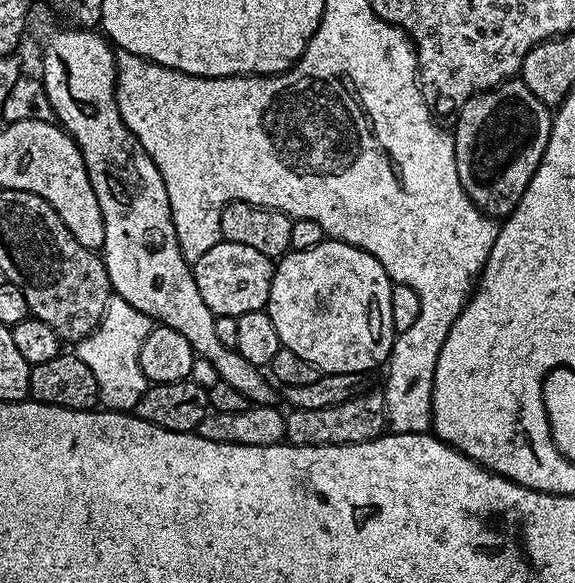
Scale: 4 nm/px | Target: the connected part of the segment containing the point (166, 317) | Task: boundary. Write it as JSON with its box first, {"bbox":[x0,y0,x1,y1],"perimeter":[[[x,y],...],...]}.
{"bbox":[42,26,278,405],"perimeter":[[[75,26],[63,27],[50,33],[44,44],[42,87],[48,95],[53,117],[78,146],[88,171],[90,186],[94,186],[94,194],[98,198],[98,206],[104,219],[102,259],[113,293],[154,322],[159,322],[170,330],[178,330],[178,334],[182,334],[182,338],[190,342],[197,357],[210,360],[223,383],[234,386],[238,394],[246,394],[249,405],[272,404],[274,398],[277,399],[278,392],[270,383],[269,377],[260,376],[261,369],[257,365],[246,362],[246,358],[242,358],[242,354],[238,354],[235,348],[222,346],[218,334],[214,334],[216,317],[208,309],[206,302],[202,302],[202,294],[198,294],[198,286],[194,282],[192,264],[180,249],[178,234],[172,221],[170,198],[166,194],[166,182],[162,182],[162,174],[158,174],[158,166],[154,166],[142,142],[138,142],[126,122],[122,122],[122,114],[116,101],[117,53],[113,45],[99,31]]]}

